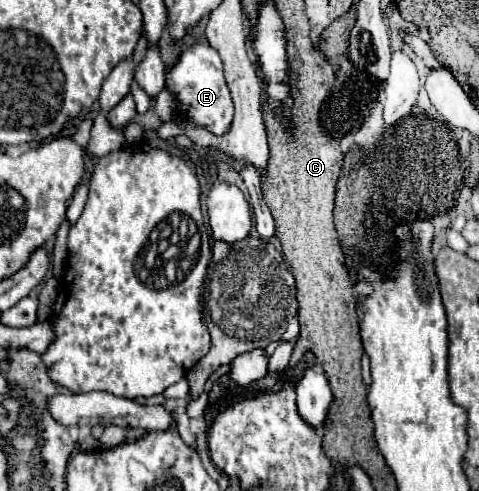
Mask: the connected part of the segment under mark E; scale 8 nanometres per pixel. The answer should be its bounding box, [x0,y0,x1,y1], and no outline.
[166,44,234,136]

